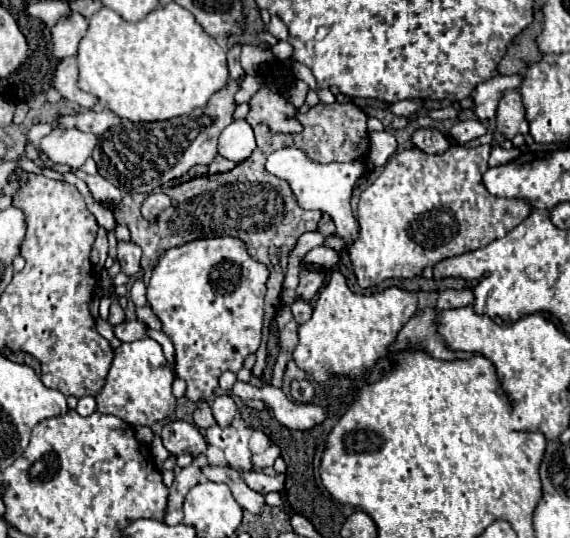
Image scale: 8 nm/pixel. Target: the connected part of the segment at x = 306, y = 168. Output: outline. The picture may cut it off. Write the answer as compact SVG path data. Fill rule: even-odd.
M282 148L276 150L272 156L266 160L266 170L270 174L276 174L278 178L286 180L298 200L298 204L304 210L322 210L328 212L330 218L336 224L336 234L340 234L346 244L358 236L358 224L356 218L352 216L350 210L350 198L356 182L362 176L368 176L376 166L370 160L354 160L354 162L330 162L330 164L320 164L312 160L306 152L300 148Z

